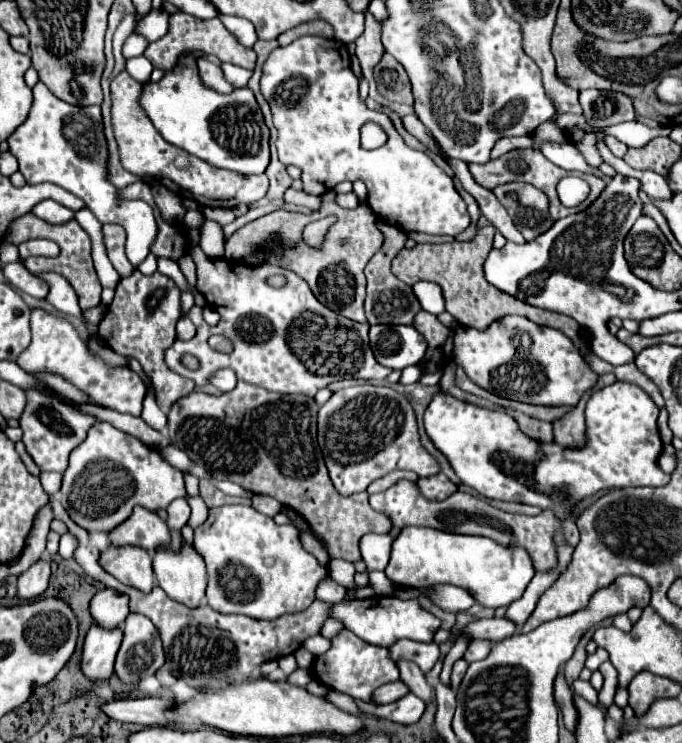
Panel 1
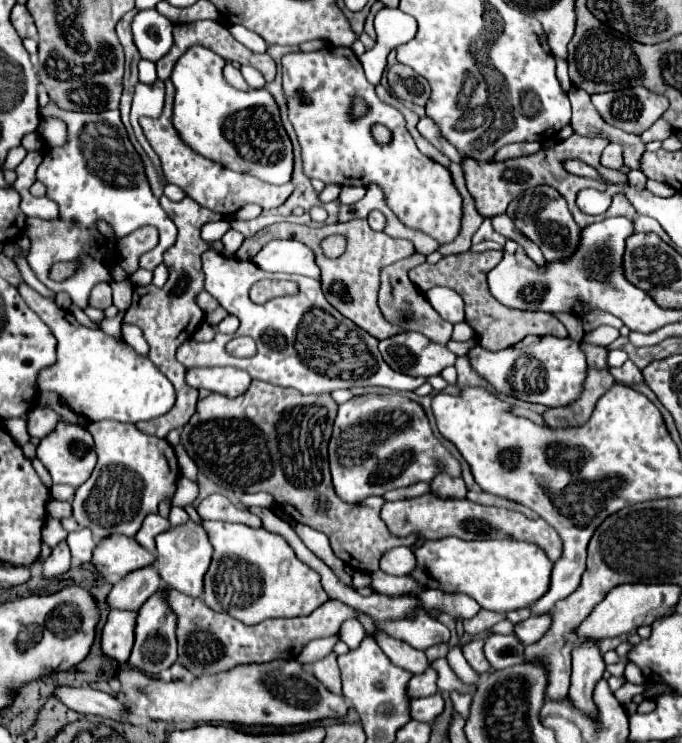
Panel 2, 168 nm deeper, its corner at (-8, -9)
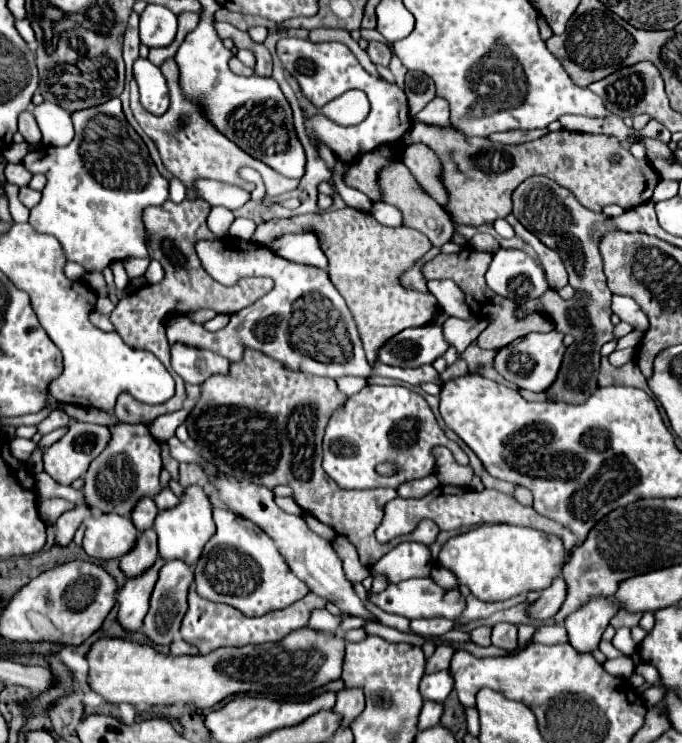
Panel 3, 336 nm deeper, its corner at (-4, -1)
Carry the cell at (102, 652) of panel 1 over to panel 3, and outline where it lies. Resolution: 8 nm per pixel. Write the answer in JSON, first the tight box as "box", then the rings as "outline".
{"box":[117,558,165,632],"outline":[[[157,558],[151,568],[143,572],[143,576],[135,576],[125,582],[123,590],[117,596],[119,604],[119,622],[127,632],[135,632],[141,628],[143,618],[149,610],[149,596],[157,582],[159,568],[165,564],[163,558]]]}

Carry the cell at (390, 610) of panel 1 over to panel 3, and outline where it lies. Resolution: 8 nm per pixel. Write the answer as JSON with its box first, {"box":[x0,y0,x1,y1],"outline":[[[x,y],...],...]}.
{"box":[413,618,453,636],"outline":[[[421,618],[413,620],[413,632],[421,636],[441,636],[453,628],[453,620],[443,620],[443,618]]]}

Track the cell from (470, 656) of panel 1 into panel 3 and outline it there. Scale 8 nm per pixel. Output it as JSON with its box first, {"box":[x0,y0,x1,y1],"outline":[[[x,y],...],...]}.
{"box":[491,624,517,650],"outline":[[[497,624],[497,626],[493,626],[491,642],[499,648],[513,650],[517,646],[517,626],[515,624]]]}

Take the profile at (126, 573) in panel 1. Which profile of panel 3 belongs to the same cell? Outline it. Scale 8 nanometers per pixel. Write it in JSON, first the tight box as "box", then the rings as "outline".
{"box":[83,514,137,560],"outline":[[[99,514],[85,522],[83,550],[95,560],[119,558],[131,550],[137,540],[137,528],[127,516]]]}

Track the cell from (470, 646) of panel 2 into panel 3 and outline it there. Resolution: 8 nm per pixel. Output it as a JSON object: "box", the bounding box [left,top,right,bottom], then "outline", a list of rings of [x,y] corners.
{"box":[471,626,491,646],"outline":[[[479,626],[479,628],[471,630],[471,638],[475,644],[489,646],[491,644],[491,626]]]}

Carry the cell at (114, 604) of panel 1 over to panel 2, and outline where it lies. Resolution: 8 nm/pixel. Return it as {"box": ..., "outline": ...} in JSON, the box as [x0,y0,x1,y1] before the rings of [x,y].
{"box":[107,566,161,612],"outline":[[[155,566],[141,568],[139,572],[131,572],[131,576],[125,576],[125,580],[119,580],[111,588],[107,604],[111,610],[137,612],[143,606],[143,602],[157,592],[159,584],[161,580],[155,572]]]}

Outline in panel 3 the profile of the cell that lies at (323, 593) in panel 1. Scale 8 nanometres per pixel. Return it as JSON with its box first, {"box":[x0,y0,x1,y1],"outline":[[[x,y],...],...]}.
{"box":[369,578,465,620],"outline":[[[413,578],[413,580],[403,580],[399,584],[389,584],[383,592],[379,594],[369,594],[371,602],[377,604],[381,610],[405,616],[409,620],[413,618],[449,618],[457,620],[463,610],[465,610],[465,598],[459,590],[445,590],[433,582],[433,578]]]}

